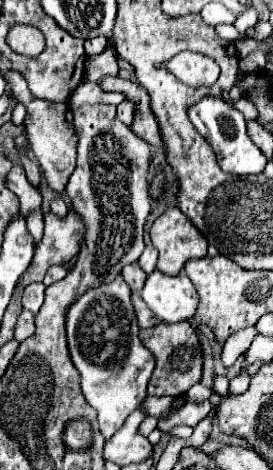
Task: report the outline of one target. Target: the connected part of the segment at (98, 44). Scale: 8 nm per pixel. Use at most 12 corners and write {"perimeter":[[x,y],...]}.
{"perimeter":[[106,37],[84,41],[86,55],[98,55],[106,49]]}

